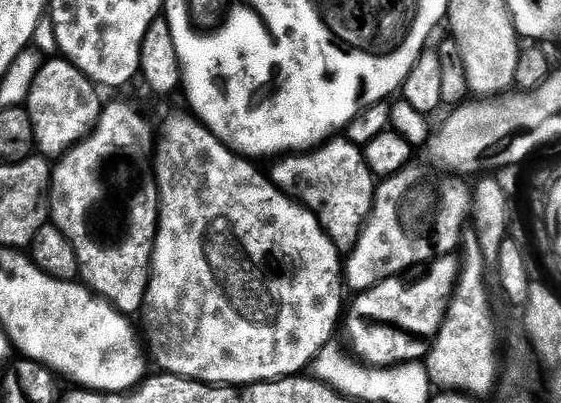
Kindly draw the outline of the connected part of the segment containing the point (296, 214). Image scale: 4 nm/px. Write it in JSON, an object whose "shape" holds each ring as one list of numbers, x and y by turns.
{"shape":[[194,115,175,116,167,124,167,130,162,131,161,143,158,145,155,153,155,181,159,184,159,232,155,235,155,252,151,256,151,280,147,284,147,297,143,300,141,317,143,316,143,328,141,324,141,336,145,341,146,351,160,373,169,376,180,376,186,380,199,380,202,384,212,386,246,386,249,384,261,384,269,380,277,380,288,376,298,376,304,371,303,367,310,365,318,357,319,353,328,347,331,335,335,332,335,327,340,327,341,317,345,312,345,300,343,304,343,292,345,293,345,268,341,263,341,253,339,248,329,238,329,234,321,226,321,222,305,205,297,200,292,200,286,192,282,192,276,184,271,183,266,175,263,176,254,168,250,159,244,158,237,152,232,152,226,144,223,144,214,134,208,130]]}

